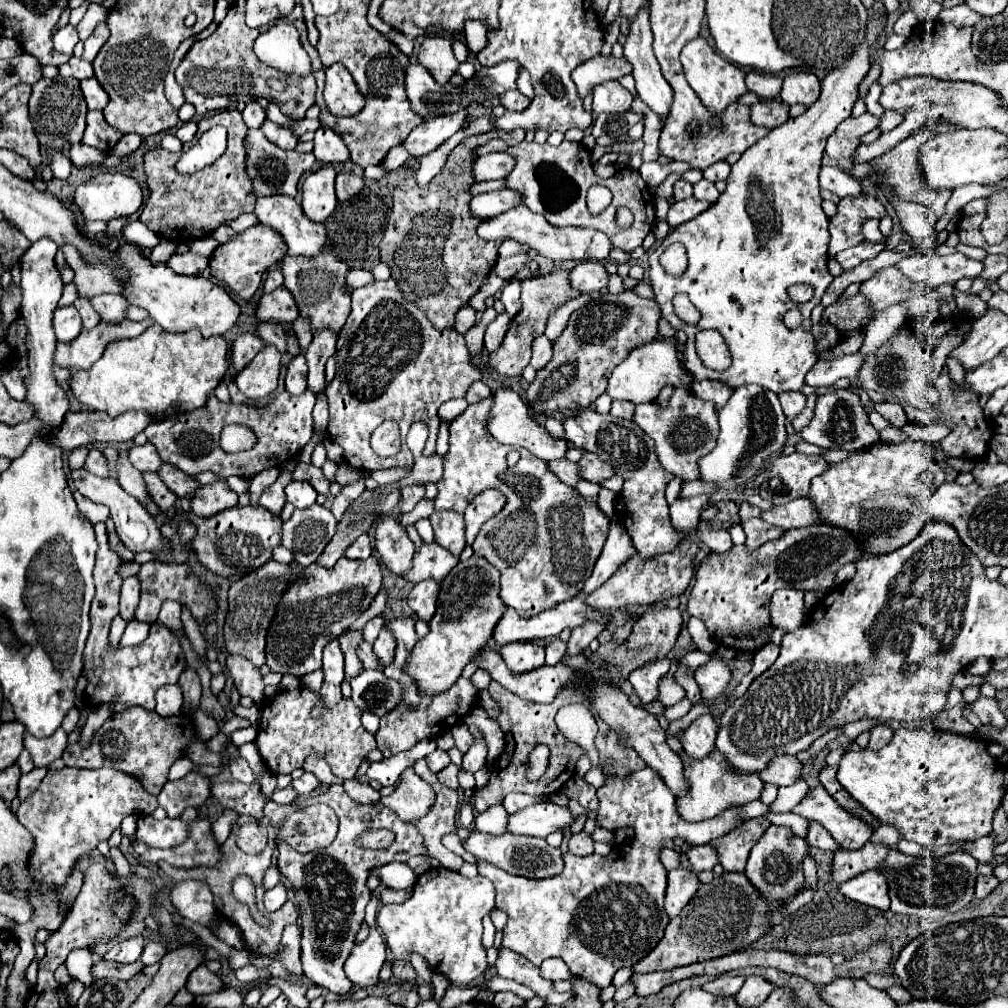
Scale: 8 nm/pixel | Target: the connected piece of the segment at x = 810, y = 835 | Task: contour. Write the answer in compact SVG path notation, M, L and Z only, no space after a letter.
M809 821L809 829L807 829L805 841L809 845L813 845L813 847L823 849L823 851L829 851L829 849L835 851L835 849L839 849L837 841L829 835L827 829L823 829L823 825L817 825L817 821Z

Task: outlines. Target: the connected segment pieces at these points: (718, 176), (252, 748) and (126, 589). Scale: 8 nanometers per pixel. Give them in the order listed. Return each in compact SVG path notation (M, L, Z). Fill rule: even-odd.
M717 161L715 165L709 165L705 171L703 171L703 177L705 179L709 179L709 181L723 181L723 179L727 179L727 175L729 175L729 169L731 169L731 165L727 163L727 161Z
M250 742L243 744L239 746L239 751L249 763L249 766L254 773L255 779L260 780L267 772L267 768L262 764L262 759L258 753L255 743Z
M129 577L123 581L123 587L121 587L121 617L131 623L135 621L135 609L139 605L139 595L141 595L141 589L139 589L139 581L137 577Z

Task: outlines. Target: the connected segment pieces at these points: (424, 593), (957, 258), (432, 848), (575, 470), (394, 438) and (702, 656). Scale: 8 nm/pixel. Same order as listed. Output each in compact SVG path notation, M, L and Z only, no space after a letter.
M421 581L417 583L411 593L409 593L409 607L417 613L419 619L423 621L431 621L433 613L435 613L435 601L437 601L437 593L439 593L439 583L437 581Z
M953 253L947 257L935 257L935 263L927 263L927 285L931 289L937 289L943 283L957 283L963 277L977 279L983 271L983 263L969 259L961 253Z
M417 761L415 763L415 773L427 781L433 789L435 789L435 803L431 805L431 811L427 811L423 817L411 821L411 825L415 829L419 829L421 837L423 837L423 847L427 849L427 855L437 859L441 863L441 867L451 869L451 871L459 871L459 867L465 863L459 855L455 855L453 851L449 851L447 847L443 847L441 837L445 833L453 833L455 831L455 813L457 813L457 791L455 789L447 789L445 785L441 785L437 781L437 775L431 773L431 769L427 769L427 761Z
M559 459L559 461L551 461L549 463L549 469L565 483L565 485L571 485L575 487L581 477L579 477L579 465L577 463L571 463L567 459Z
M385 421L371 435L371 447L373 447L375 453L395 455L399 451L399 445L401 445L401 441L399 441L399 427L395 425L395 421Z
M697 651L697 653L687 653L687 655L683 657L683 665L685 665L691 673L695 673L697 665L707 663L709 659L711 659L711 655L707 655L707 653L703 653L703 651Z

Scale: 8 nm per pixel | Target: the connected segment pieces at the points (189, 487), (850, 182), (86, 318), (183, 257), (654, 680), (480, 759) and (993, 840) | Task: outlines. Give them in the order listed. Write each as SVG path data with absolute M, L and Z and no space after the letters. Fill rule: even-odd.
M167 463L159 469L159 477L163 479L163 483L165 483L177 497L185 497L185 499L193 497L195 491L203 487L199 481L195 481L195 479L189 477L187 473L183 473L183 471L175 469L173 465L167 465Z
M831 165L821 167L819 185L821 185L821 189L837 193L839 197L857 197L857 195L861 195L859 181L853 179L849 173L845 173L837 167L831 167Z
M79 297L73 305L75 305L75 309L79 311L79 315L83 319L83 329L93 329L99 323L99 315L97 315L97 311L91 307L91 303L87 299Z
M187 251L187 253L171 255L171 259L165 265L171 267L179 275L199 275L199 273L203 273L209 267L209 259Z
M661 657L659 661L651 661L651 665L643 665L643 669L631 671L631 685L635 687L637 695L641 697L643 705L657 699L657 685L661 677L669 671L669 657Z
M471 725L469 731L473 733L475 743L473 743L471 749L463 755L463 765L461 765L461 769L463 769L463 771L469 771L469 773L475 773L475 771L479 771L479 769L485 765L487 745L483 745L483 739L479 737L479 729L477 729L475 725Z
M989 833L987 837L981 837L979 841L973 841L973 843L963 845L961 849L967 851L967 853L971 853L979 863L991 863L997 847L999 847L997 835L995 833Z

